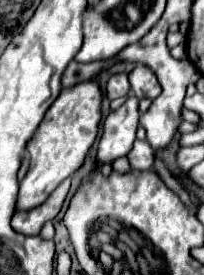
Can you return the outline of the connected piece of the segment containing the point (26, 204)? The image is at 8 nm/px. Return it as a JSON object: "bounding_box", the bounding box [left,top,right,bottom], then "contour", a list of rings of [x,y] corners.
{"bounding_box":[16,80,102,210],"contour":[[[88,80],[60,92],[58,100],[46,112],[42,126],[38,126],[38,134],[34,134],[34,138],[30,138],[26,144],[30,154],[30,168],[24,180],[20,180],[16,210],[32,210],[40,206],[64,178],[72,176],[82,166],[84,156],[98,134],[100,100],[102,92],[96,80]]]}

